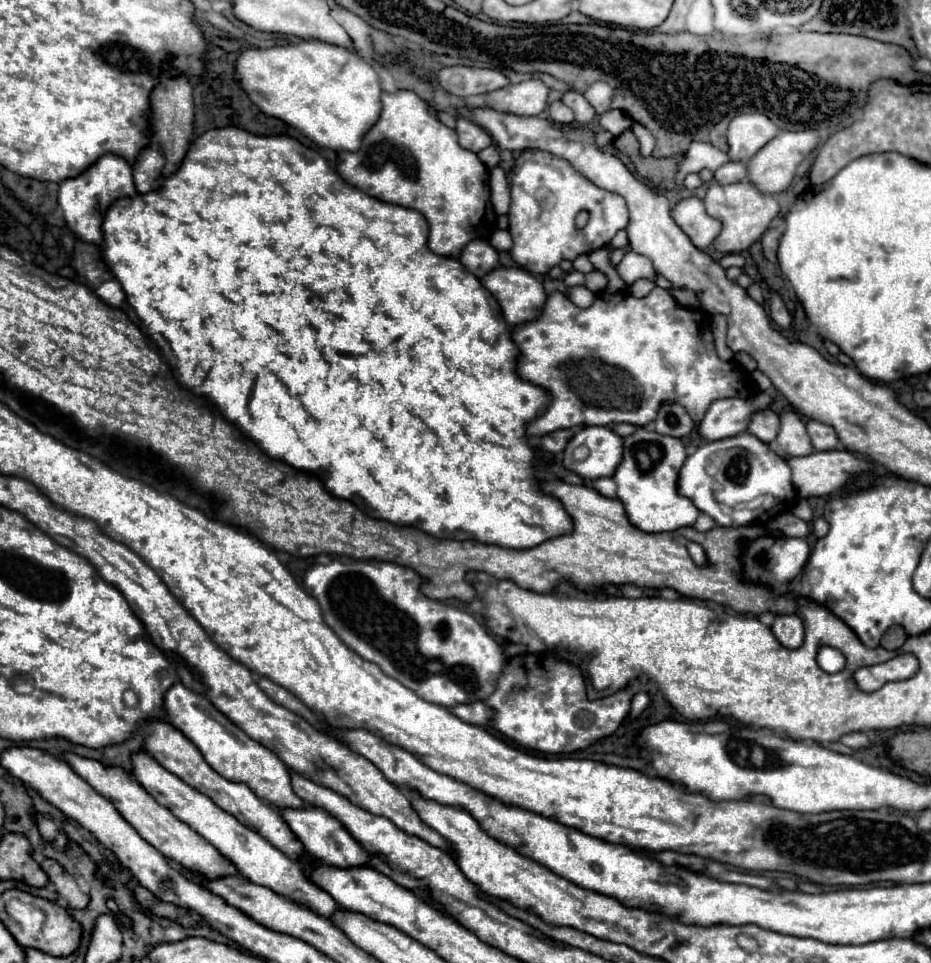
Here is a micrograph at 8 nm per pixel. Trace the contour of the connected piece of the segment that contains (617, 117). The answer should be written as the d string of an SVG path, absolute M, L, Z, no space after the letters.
M609 110L605 114L601 114L601 126L605 130L609 130L613 136L619 136L621 132L629 130L633 124L633 120L625 114L625 112L619 112L619 110Z

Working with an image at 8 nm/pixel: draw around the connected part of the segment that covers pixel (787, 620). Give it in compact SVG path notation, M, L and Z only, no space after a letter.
M779 614L771 626L777 640L787 648L799 648L803 644L803 622L797 614Z

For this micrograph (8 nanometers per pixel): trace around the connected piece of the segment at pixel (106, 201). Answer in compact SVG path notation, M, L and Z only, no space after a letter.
M115 154L101 156L89 170L85 170L77 178L69 178L61 182L59 188L59 206L63 210L67 226L77 234L79 240L89 244L101 244L103 242L103 218L109 206L119 198L133 198L137 194L133 186L131 166Z

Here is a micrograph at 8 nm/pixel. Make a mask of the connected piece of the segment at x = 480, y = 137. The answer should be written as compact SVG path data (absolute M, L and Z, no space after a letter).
M457 118L457 126L455 126L457 134L459 134L459 144L471 152L481 152L483 148L487 148L493 140L491 136L479 128L477 124L465 120L465 118Z

